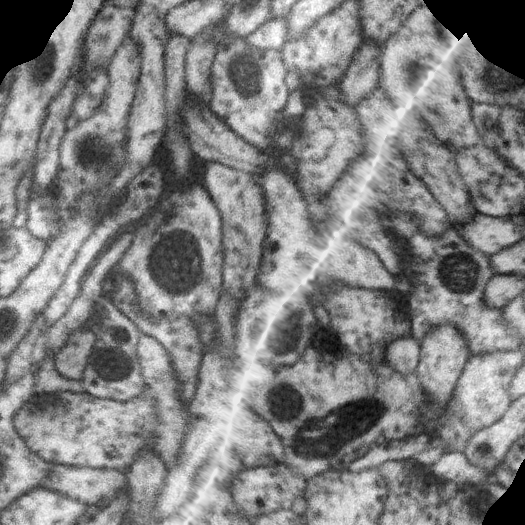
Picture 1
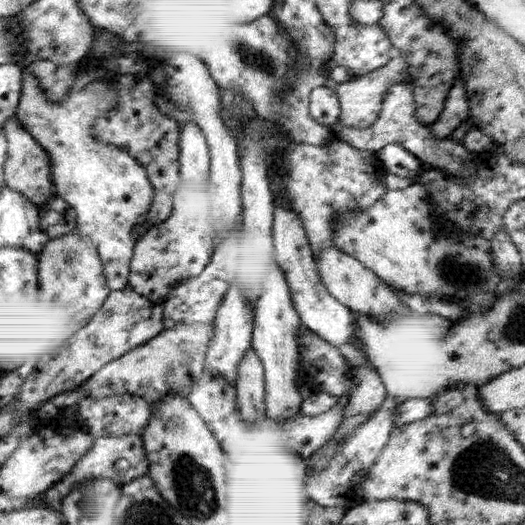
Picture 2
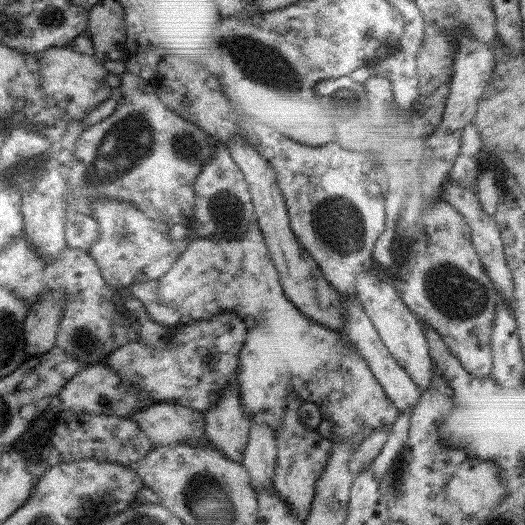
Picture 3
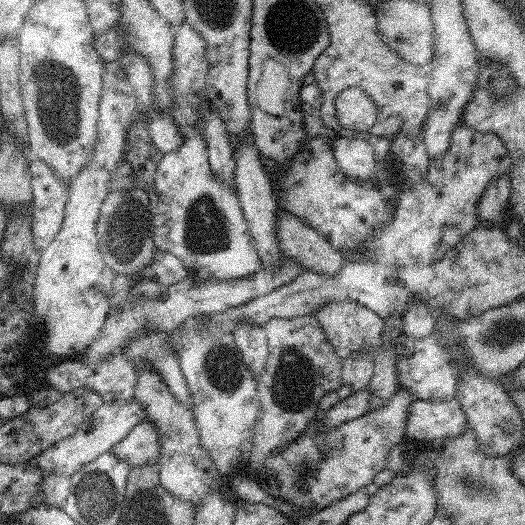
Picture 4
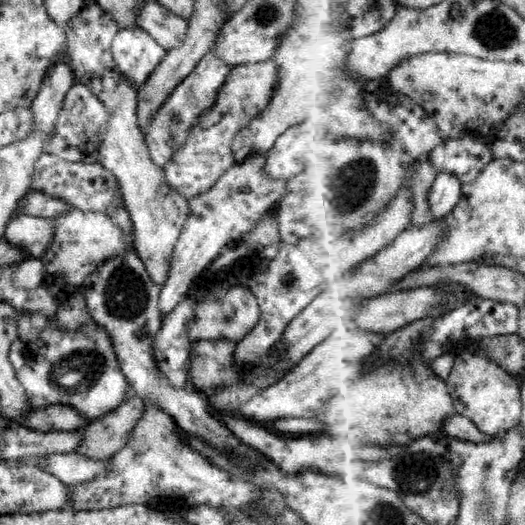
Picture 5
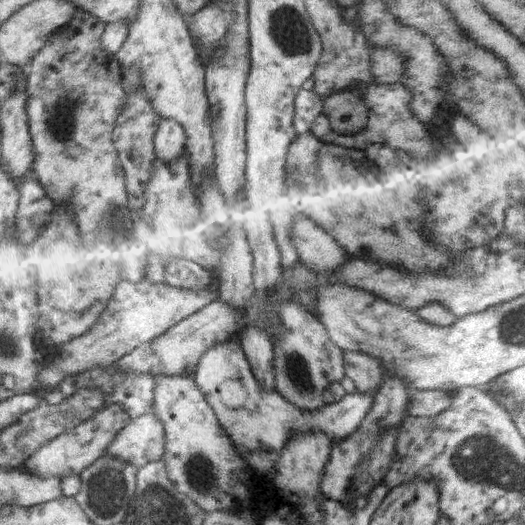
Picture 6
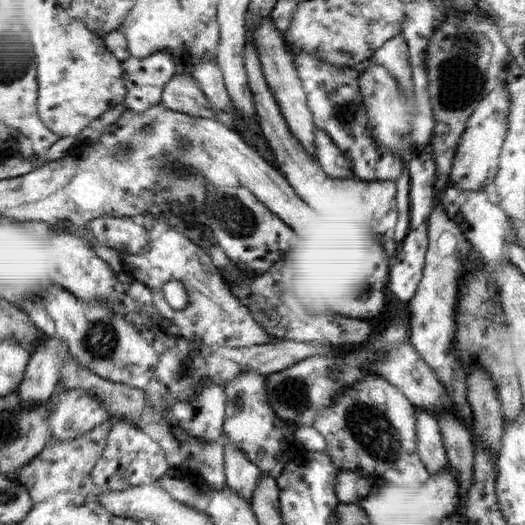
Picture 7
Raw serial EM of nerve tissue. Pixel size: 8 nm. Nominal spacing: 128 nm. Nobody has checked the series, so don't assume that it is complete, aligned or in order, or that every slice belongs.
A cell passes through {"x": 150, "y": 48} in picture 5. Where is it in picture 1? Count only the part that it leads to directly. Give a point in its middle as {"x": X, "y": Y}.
{"x": 488, "y": 234}

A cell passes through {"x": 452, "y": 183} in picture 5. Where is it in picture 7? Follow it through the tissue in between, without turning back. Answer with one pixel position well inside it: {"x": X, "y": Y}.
{"x": 184, "y": 96}

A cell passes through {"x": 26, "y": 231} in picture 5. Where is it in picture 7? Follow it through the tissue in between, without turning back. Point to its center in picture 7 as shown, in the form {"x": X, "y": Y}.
{"x": 244, "y": 476}

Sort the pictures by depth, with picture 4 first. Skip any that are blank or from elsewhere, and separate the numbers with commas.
4, 6, 2, 3, 1, 7, 5

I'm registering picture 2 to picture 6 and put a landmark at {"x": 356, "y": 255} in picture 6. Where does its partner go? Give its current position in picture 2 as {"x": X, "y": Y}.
{"x": 359, "y": 265}

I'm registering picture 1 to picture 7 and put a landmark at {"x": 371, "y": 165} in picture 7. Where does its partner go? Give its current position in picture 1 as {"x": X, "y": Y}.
{"x": 112, "y": 317}

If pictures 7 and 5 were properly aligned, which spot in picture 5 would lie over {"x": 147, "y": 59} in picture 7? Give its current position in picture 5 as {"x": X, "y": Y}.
{"x": 484, "y": 167}

